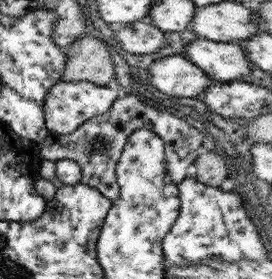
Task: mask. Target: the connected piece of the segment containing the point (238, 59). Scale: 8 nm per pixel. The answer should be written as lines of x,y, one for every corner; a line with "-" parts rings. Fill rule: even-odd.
196,38
187,44
182,56
195,63
215,83
239,80
253,68
240,43

